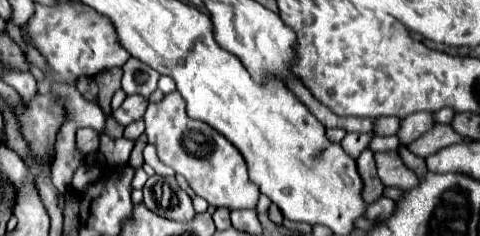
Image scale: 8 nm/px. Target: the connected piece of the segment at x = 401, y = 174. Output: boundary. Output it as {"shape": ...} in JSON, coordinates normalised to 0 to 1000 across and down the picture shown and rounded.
{"shape":[[[781,644],[781,686],[785,686],[785,737],[798,788],[848,805],[873,780],[869,737],[840,695],[827,644]]]}

